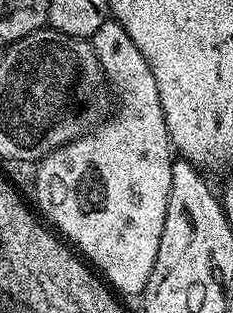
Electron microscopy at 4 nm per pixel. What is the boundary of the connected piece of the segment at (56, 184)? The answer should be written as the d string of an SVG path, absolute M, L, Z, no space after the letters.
M109 20L102 24L102 28L98 28L98 32L94 32L94 36L90 41L94 52L98 56L98 64L104 73L105 83L110 87L111 93L112 90L116 93L116 111L113 112L112 119L110 119L110 114L110 117L107 120L101 121L100 125L92 133L83 134L81 138L75 138L73 142L66 143L62 148L58 148L40 159L38 165L35 167L35 170L37 169L36 202L40 205L41 211L39 210L39 213L44 218L45 216L49 218L47 221L103 275L107 285L113 291L120 294L122 292L124 294L136 294L136 296L140 296L143 295L146 284L150 280L150 272L154 272L154 260L158 260L158 244L162 244L162 228L166 224L166 208L168 207L170 188L172 187L174 147L172 141L168 139L164 109L160 103L160 93L158 92L158 83L154 80L154 72L150 72L150 64L146 64L146 56L142 56L142 52L138 52L138 47L134 44L134 40L130 40L130 32L126 32L126 28L122 28L122 24L118 24L114 20Z

